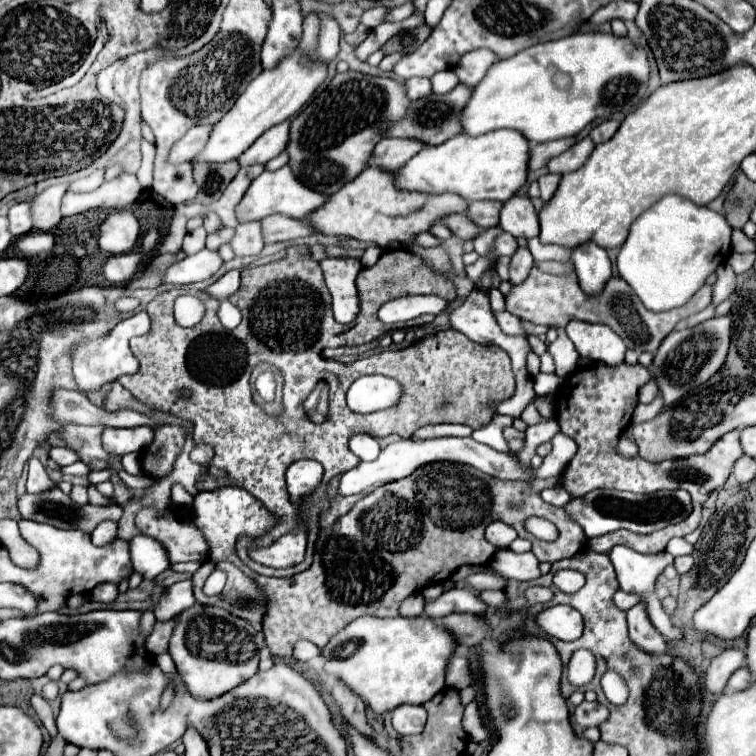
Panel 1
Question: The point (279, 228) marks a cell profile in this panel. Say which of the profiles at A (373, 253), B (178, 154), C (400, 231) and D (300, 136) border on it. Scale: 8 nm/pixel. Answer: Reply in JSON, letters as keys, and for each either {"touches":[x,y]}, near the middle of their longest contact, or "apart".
{"A":"apart","B":"apart","C":{"touches":[306,224]},"D":"apart"}

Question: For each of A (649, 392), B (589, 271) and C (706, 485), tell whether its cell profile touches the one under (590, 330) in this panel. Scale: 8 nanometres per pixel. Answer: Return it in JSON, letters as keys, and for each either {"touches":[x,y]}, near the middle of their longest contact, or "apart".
{"A":"apart","B":"apart","C":{"touches":[607,364]}}

